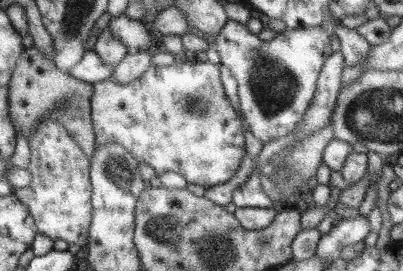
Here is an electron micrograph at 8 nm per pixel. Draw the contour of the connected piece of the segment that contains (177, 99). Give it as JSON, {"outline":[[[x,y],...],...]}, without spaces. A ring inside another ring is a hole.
{"outline":[[[197,62],[174,63],[169,66],[151,66],[131,83],[122,84],[105,79],[93,84],[91,111],[97,146],[118,143],[128,149],[139,161],[153,167],[157,176],[165,172],[181,174],[188,183],[204,188],[225,183],[235,175],[245,151],[243,132],[248,130],[244,118],[237,116],[221,84],[220,64]]]}

